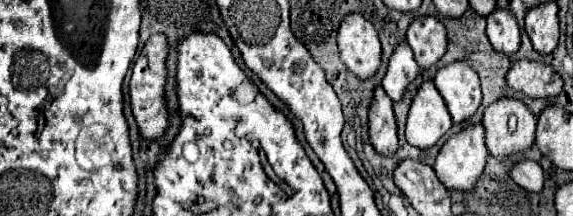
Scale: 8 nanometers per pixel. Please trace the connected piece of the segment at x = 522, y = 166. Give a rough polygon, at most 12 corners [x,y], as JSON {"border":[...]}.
{"border":[[521,160],[511,178],[529,192],[541,192],[543,170]]}

